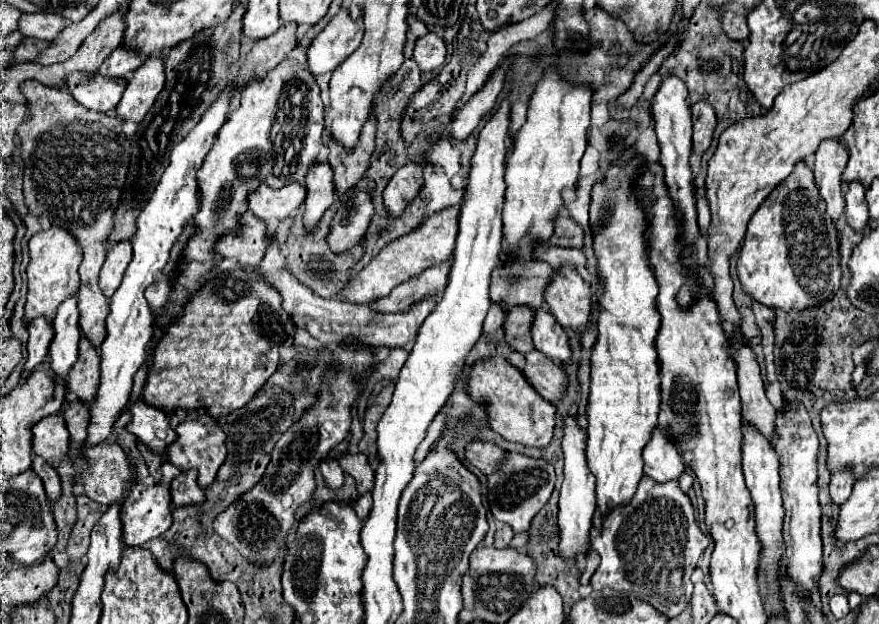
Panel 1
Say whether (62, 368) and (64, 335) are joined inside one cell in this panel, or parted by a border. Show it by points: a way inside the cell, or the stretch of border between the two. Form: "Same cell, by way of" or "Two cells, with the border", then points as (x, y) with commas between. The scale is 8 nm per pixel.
Same cell, by way of (67, 362)

